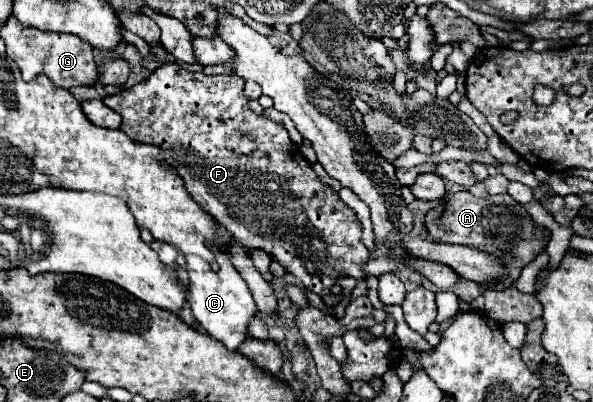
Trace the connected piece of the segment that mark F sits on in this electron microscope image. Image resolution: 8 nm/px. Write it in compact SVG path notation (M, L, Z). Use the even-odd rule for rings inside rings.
M164 64L154 70L148 80L134 88L120 90L114 96L104 96L102 102L122 116L120 130L124 134L134 142L152 144L162 150L162 162L182 176L194 202L220 222L244 248L262 248L272 260L280 262L286 272L294 274L308 290L320 296L330 294L330 288L338 280L338 270L348 272L348 276L358 282L364 280L362 266L370 252L360 240L362 226L354 210L348 208L330 186L320 182L280 124L250 110L248 98L244 96L244 80L238 74L206 76L204 72L188 72L176 64ZM232 134L246 134L254 140L256 150L250 156L236 156L226 148L226 140Z

